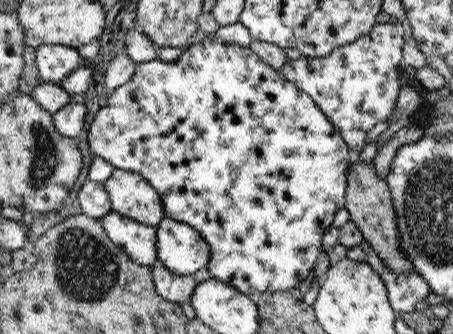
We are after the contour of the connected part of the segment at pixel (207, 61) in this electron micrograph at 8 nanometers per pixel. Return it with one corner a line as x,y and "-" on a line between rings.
210,34
204,37
204,41
195,39
184,48
182,57
174,62
156,59
138,64
132,81
120,91
116,91
114,97
109,99
108,105
96,115
91,125
89,143
95,155
100,155
99,157
106,159
117,169
132,170
149,179
161,192
168,216
198,228
209,243
210,261
207,269
212,278
254,297
268,290
294,289
294,286
306,279
308,271
314,267
316,257
320,254
320,237
324,229
330,227
334,213
345,207
348,173
353,165
350,161
349,144
342,139
341,131
322,113
310,94
306,94
297,84
287,80
279,70
270,67
250,47
226,43
222,39
211,37

